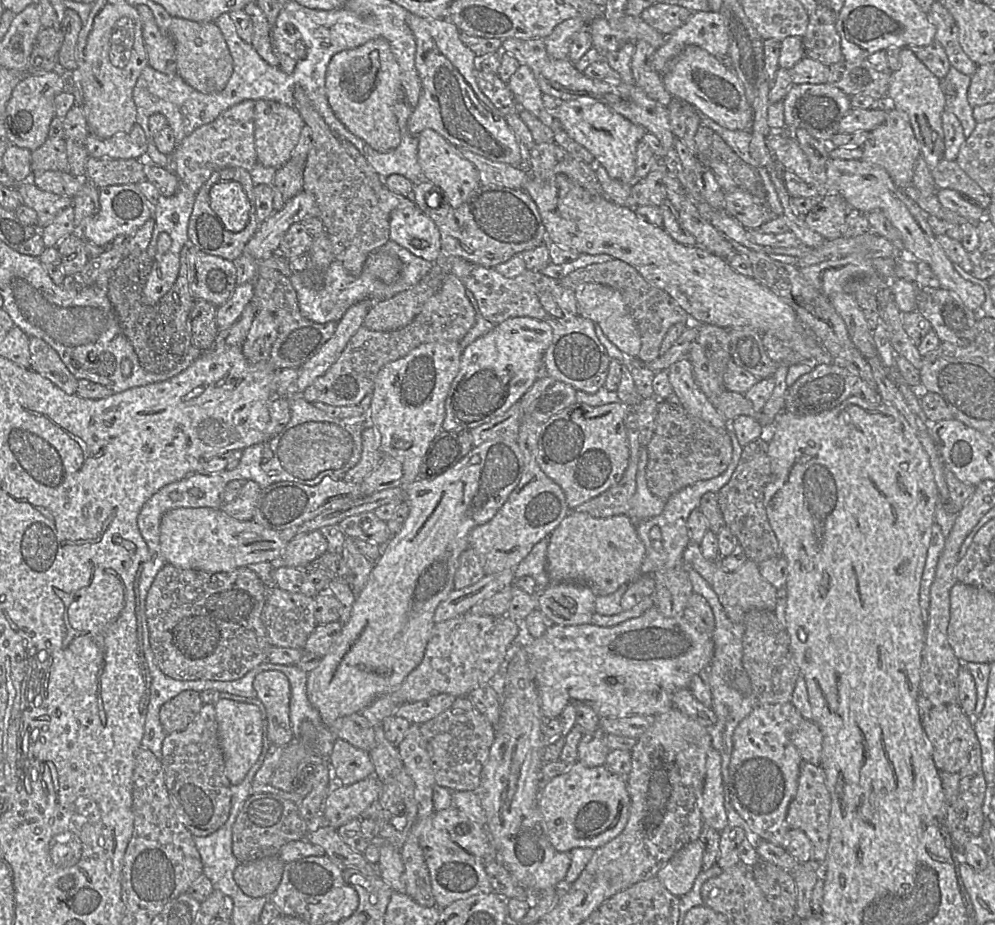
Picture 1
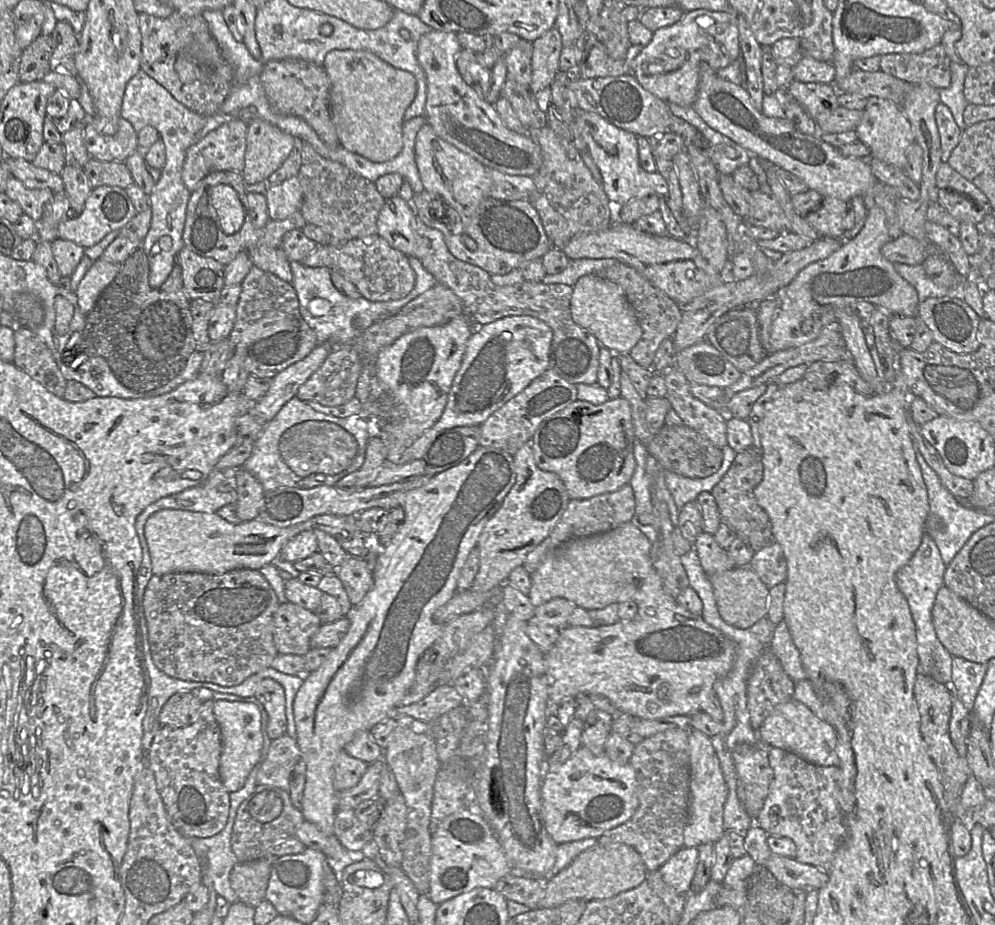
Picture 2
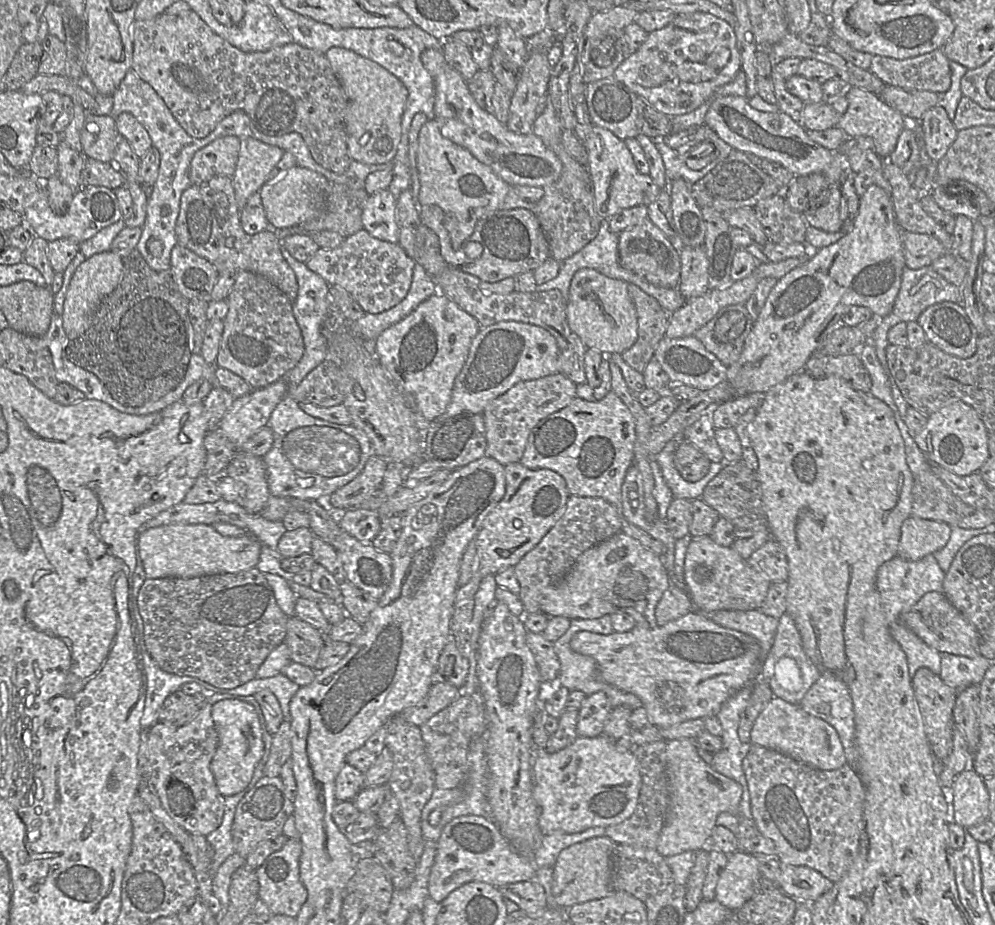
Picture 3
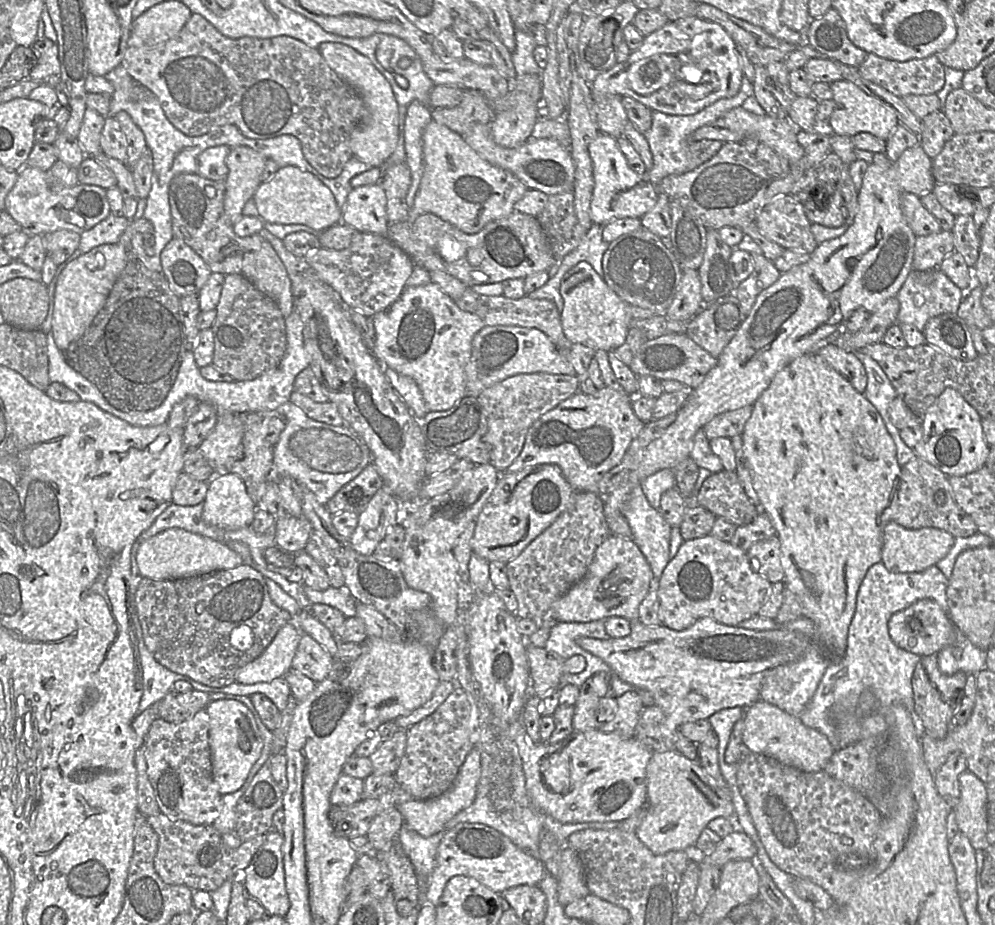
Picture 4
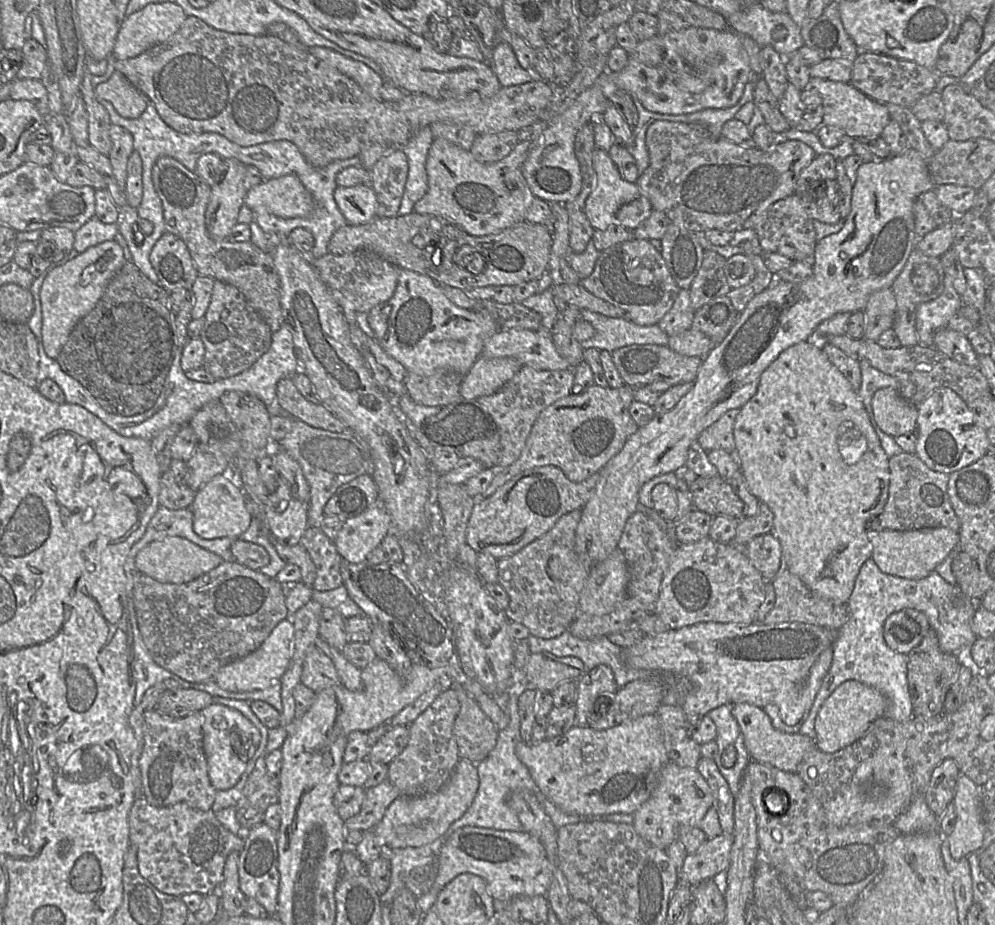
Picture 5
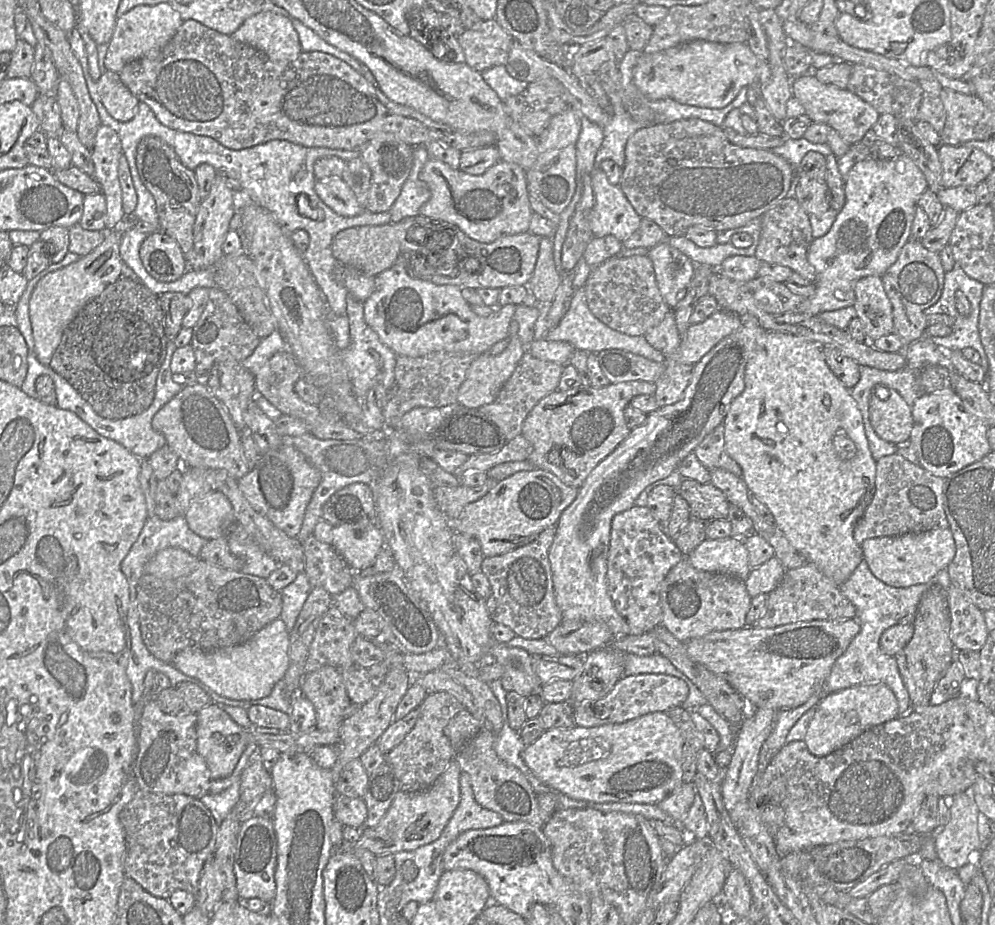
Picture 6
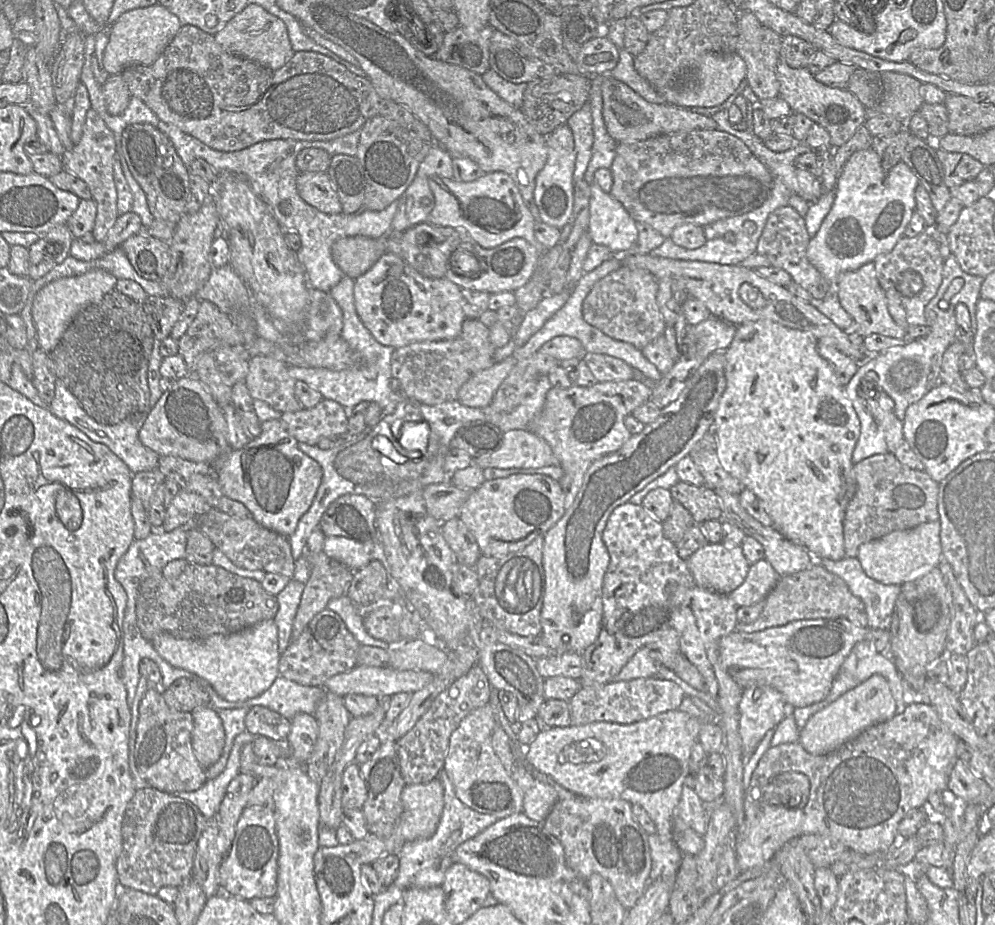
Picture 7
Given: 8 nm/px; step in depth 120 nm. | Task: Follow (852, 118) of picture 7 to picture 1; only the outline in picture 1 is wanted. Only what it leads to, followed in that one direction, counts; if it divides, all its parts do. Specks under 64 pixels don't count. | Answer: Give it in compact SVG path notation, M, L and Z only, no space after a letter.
M892 107L886 108L885 122L876 129L867 131L869 135L862 146L863 156L861 159L884 168L895 185L903 190L913 185L914 168L918 157L921 155L921 149L907 115Z

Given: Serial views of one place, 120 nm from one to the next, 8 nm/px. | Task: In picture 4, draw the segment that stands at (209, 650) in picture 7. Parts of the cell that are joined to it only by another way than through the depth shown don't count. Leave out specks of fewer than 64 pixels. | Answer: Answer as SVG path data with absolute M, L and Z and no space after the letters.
M294 621L284 625L264 652L236 673L236 682L255 684L284 677L290 670L302 632Z

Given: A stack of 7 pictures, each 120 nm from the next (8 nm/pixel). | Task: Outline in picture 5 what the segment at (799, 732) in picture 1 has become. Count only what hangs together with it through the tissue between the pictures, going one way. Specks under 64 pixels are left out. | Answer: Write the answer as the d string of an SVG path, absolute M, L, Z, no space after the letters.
M749 703L732 705L732 715L736 719L740 732L752 760L773 766L779 770L796 773L804 754L815 747L814 739L800 733L788 734L773 727L771 719L763 708Z

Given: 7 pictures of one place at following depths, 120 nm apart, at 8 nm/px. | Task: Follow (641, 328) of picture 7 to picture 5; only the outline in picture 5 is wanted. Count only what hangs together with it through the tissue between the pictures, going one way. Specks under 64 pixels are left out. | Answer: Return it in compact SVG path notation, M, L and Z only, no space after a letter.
M633 238L600 252L593 272L579 285L594 296L623 309L625 318L640 326L658 324L672 307L680 290L661 252L649 240Z

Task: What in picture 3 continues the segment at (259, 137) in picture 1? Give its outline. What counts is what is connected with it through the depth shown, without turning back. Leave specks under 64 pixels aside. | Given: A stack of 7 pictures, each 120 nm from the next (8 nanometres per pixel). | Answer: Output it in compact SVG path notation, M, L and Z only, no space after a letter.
M251 137L240 140L239 156L232 183L236 202L242 210L247 205L249 197L266 183L266 177L285 151Z

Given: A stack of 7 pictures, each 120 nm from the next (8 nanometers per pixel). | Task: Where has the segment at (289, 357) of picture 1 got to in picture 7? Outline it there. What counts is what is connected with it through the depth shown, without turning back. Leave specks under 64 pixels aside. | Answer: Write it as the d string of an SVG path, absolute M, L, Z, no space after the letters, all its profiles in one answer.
M204 300L200 302L195 319L177 343L178 354L183 357L189 372L194 372L203 354L220 347L245 346L245 337L230 315Z

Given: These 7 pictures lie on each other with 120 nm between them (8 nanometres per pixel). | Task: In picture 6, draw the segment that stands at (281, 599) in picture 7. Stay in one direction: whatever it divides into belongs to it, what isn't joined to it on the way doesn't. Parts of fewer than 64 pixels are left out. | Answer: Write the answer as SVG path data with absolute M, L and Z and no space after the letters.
M298 573L294 582L280 591L282 597L282 611L279 618L285 623L290 633L297 617L302 610L312 587L306 573Z

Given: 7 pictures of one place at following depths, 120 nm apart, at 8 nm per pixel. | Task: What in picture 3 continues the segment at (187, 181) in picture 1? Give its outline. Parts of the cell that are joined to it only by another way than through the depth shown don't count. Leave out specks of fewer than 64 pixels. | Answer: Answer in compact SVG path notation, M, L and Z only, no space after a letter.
M237 136L218 138L199 149L190 163L191 184L201 184L215 176L232 177L236 170L241 140Z

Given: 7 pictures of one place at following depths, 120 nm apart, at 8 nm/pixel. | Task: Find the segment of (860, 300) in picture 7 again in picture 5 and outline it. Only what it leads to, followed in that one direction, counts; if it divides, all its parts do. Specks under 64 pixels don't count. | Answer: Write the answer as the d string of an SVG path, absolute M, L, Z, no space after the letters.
M884 288L872 293L863 310L865 330L863 339L877 341L880 335L893 328L897 302L891 288Z

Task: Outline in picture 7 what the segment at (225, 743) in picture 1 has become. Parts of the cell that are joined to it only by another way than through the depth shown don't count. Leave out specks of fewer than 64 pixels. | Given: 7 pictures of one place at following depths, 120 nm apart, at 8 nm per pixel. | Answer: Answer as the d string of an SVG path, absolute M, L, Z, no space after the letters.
M211 706L198 707L190 713L193 717L193 751L200 765L207 769L222 755L225 746L223 723Z

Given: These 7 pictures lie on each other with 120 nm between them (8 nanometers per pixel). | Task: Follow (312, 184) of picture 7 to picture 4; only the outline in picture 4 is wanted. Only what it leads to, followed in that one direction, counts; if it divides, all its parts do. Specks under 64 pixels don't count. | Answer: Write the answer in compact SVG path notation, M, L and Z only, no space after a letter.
M381 184L352 188L342 208L342 222L359 232L386 235L390 225Z

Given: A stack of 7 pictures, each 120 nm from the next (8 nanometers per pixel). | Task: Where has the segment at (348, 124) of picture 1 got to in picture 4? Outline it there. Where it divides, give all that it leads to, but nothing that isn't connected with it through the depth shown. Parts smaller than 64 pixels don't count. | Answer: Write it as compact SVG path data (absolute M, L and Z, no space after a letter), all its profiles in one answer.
M324 42L317 48L328 66L354 87L365 105L365 117L350 135L353 156L373 168L382 167L396 150L399 140L399 106L388 80L370 59L348 45Z

